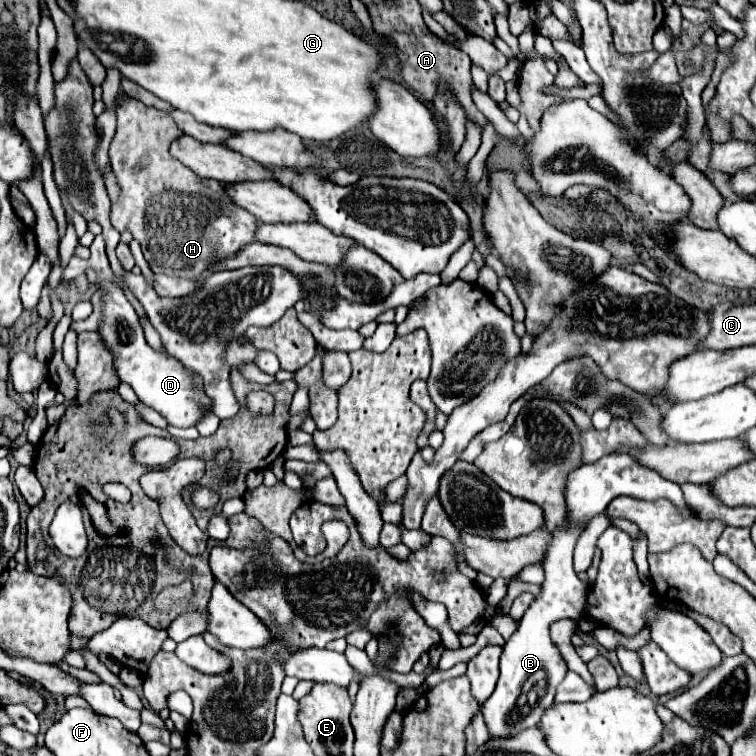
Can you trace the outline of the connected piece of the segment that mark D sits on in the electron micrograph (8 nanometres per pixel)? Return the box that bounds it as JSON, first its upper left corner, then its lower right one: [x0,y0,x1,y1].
[87,235,211,427]

